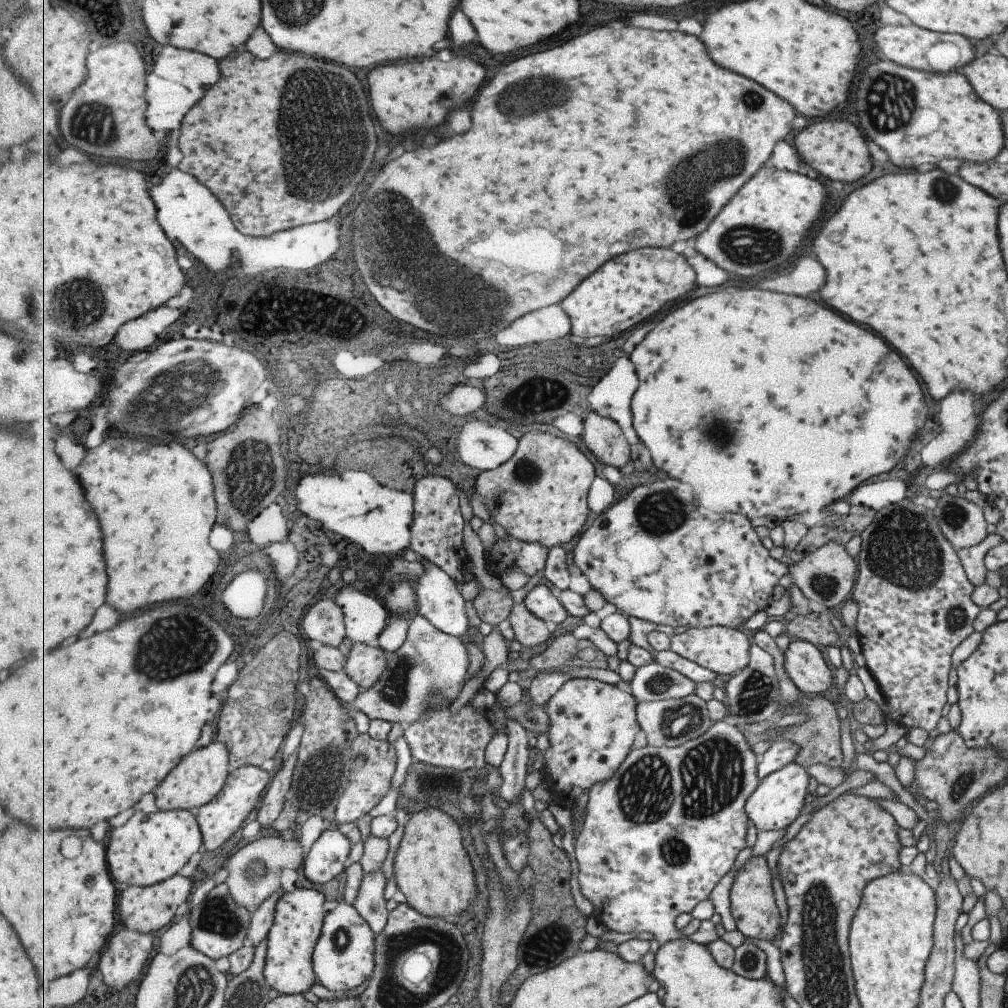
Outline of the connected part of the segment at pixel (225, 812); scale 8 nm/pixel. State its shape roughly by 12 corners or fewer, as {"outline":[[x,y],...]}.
{"outline":[[243,765],[195,811],[207,850],[221,848],[259,806],[271,774]]}

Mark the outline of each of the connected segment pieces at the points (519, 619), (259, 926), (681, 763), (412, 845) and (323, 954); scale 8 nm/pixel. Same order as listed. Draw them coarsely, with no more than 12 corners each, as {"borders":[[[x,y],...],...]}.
{"borders":[[[523,602],[509,621],[523,646],[539,646],[551,638],[549,626]],[[276,890],[252,913],[248,938],[265,942],[285,890]],[[633,749],[575,840],[599,922],[688,937],[747,846],[758,754]],[[410,815],[393,874],[426,917],[454,921],[477,900],[461,828]],[[346,900],[316,946],[317,980],[338,994],[376,970],[376,932]]]}

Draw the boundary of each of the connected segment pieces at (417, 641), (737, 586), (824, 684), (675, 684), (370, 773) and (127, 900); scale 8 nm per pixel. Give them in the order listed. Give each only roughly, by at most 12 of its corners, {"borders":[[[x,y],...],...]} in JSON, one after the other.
{"borders":[[[421,613],[353,708],[408,726],[450,706],[470,660]],[[671,478],[572,561],[629,616],[740,629],[790,572]],[[809,641],[785,651],[789,676],[803,695],[829,690],[831,672]],[[651,663],[629,691],[639,703],[692,695],[696,683]],[[363,742],[371,768],[351,775],[336,819],[349,824],[371,812],[391,790],[397,750]],[[175,875],[121,895],[122,925],[140,933],[169,926],[194,899],[195,880]]]}

